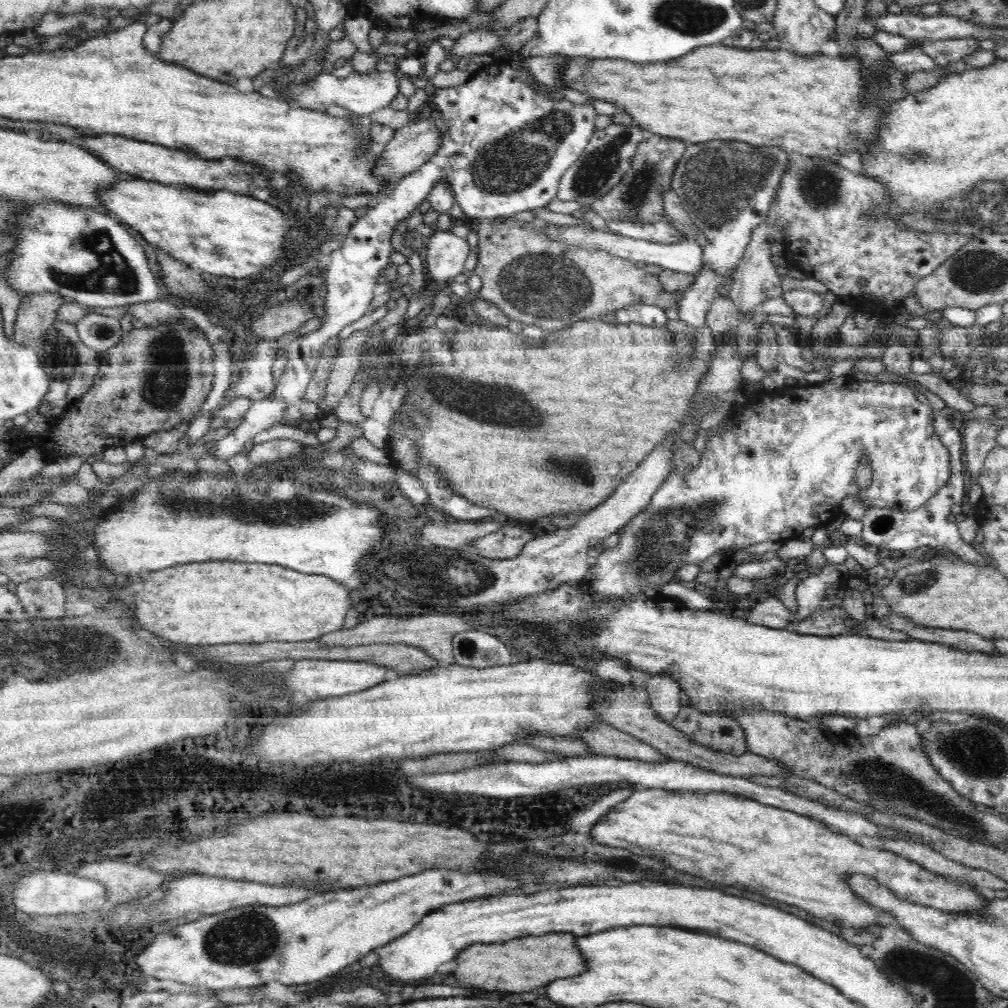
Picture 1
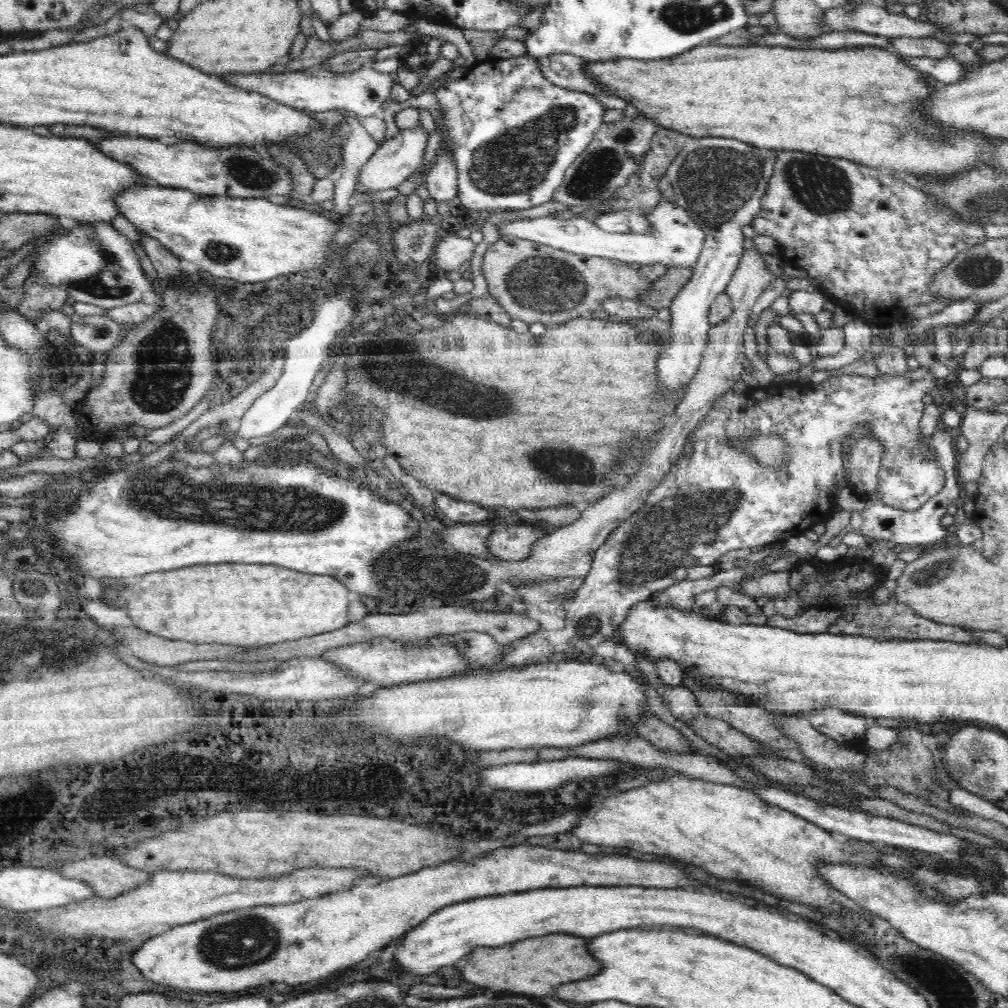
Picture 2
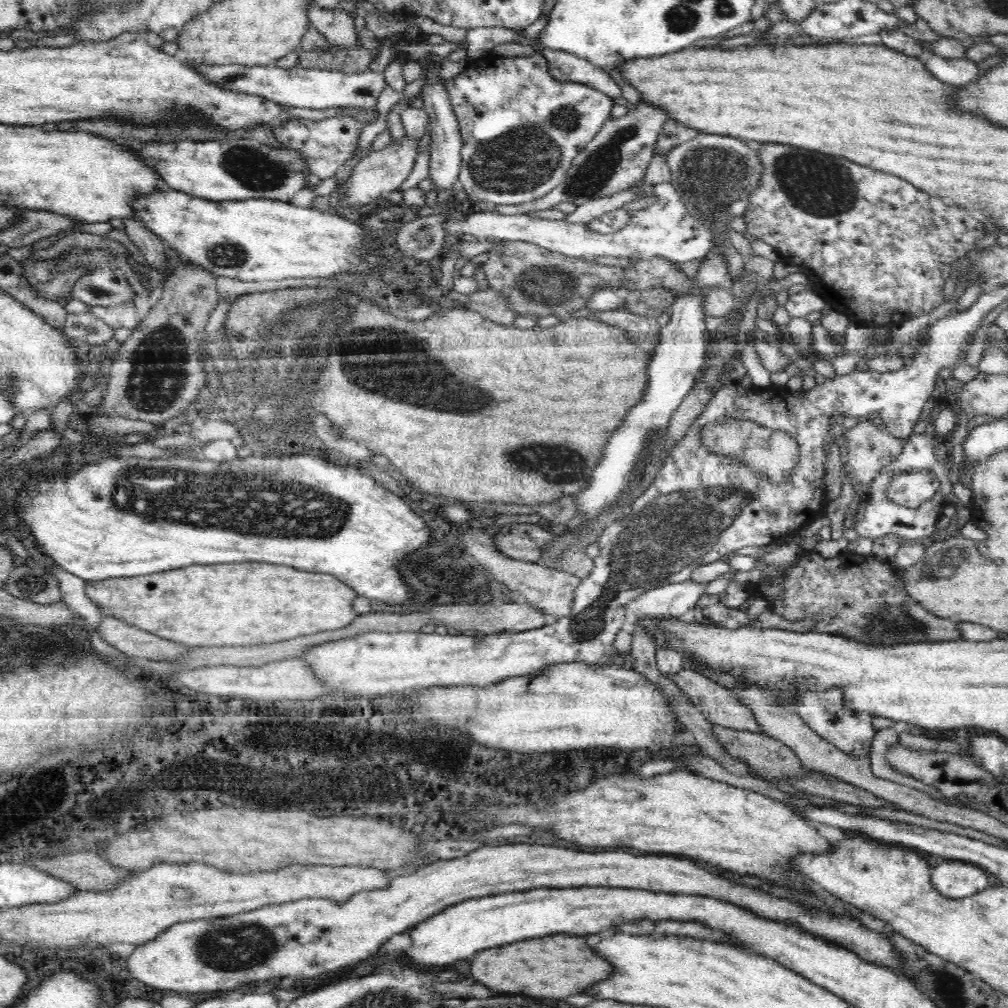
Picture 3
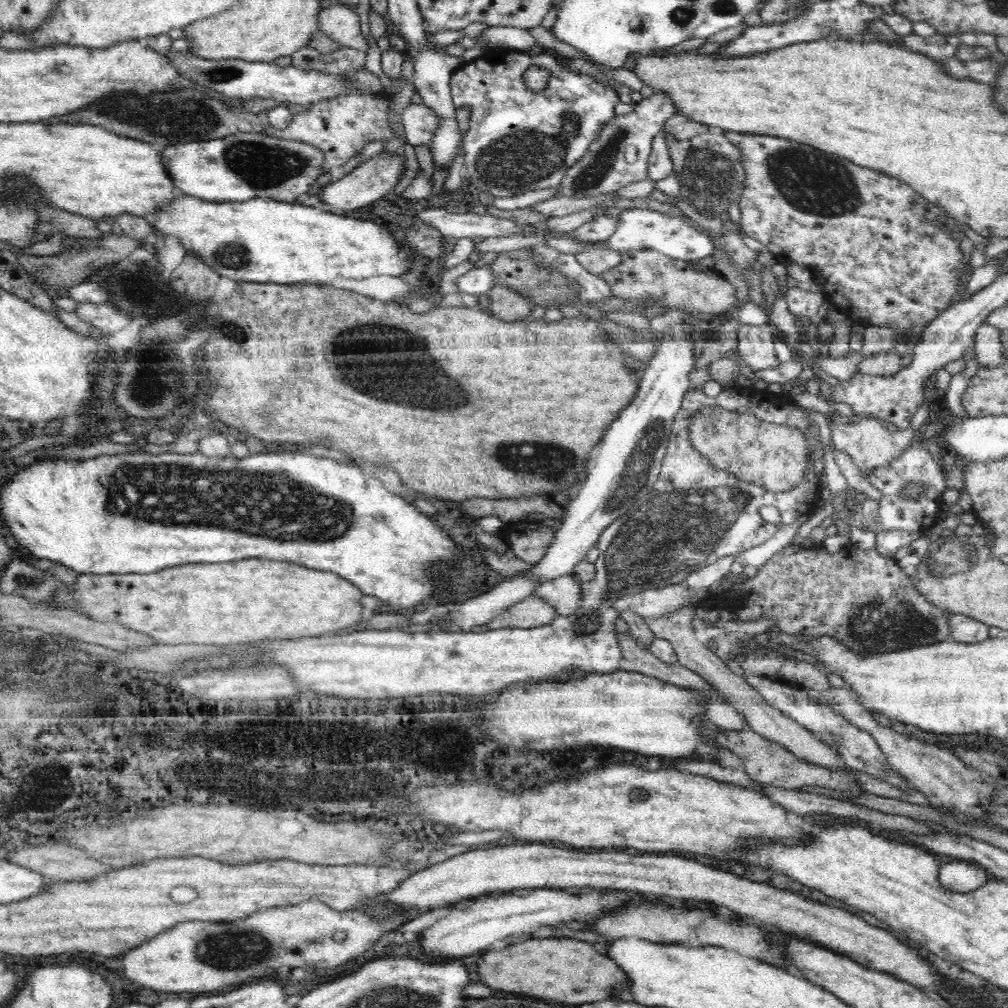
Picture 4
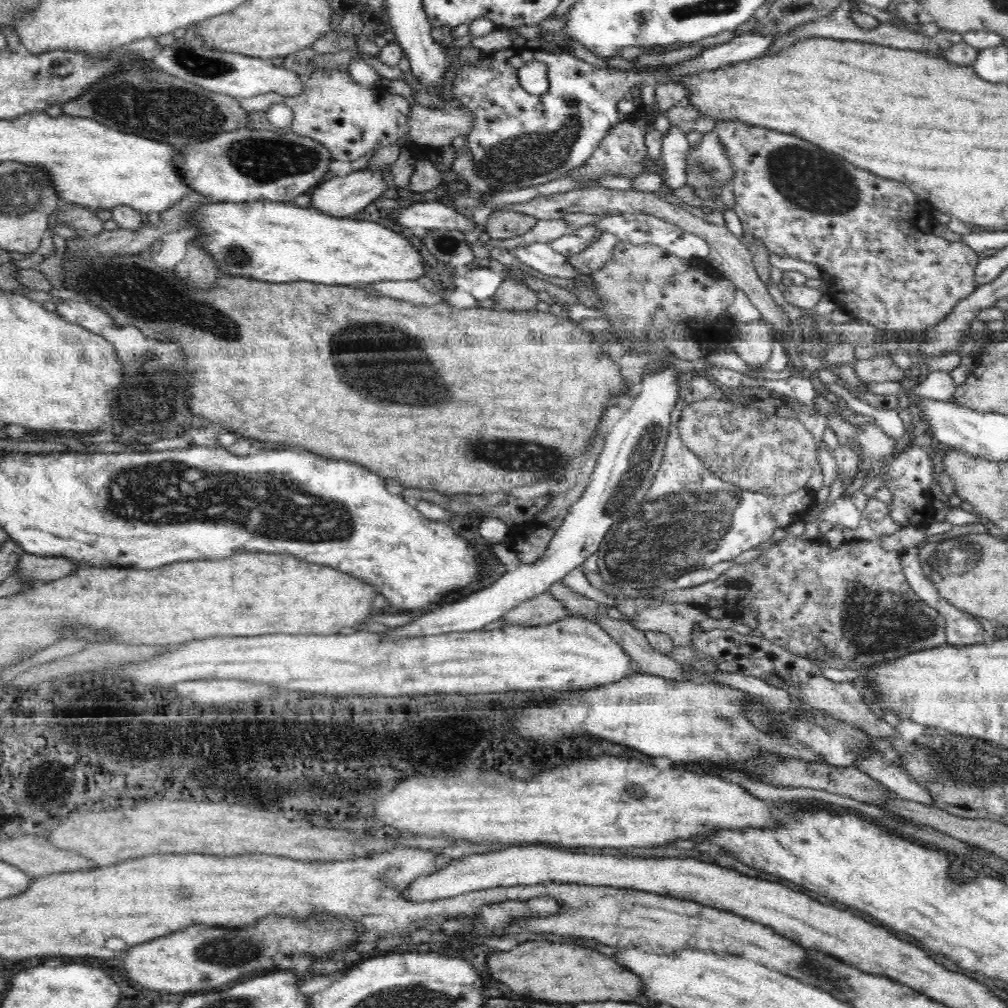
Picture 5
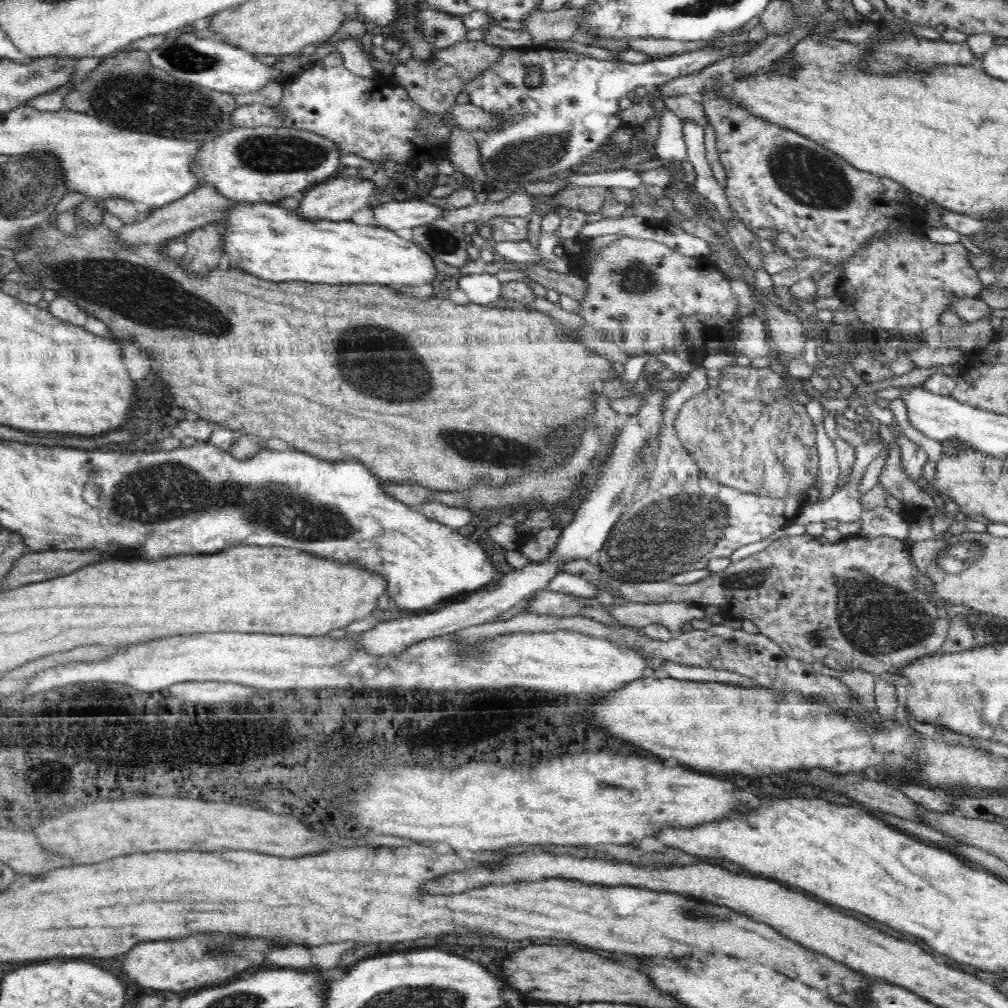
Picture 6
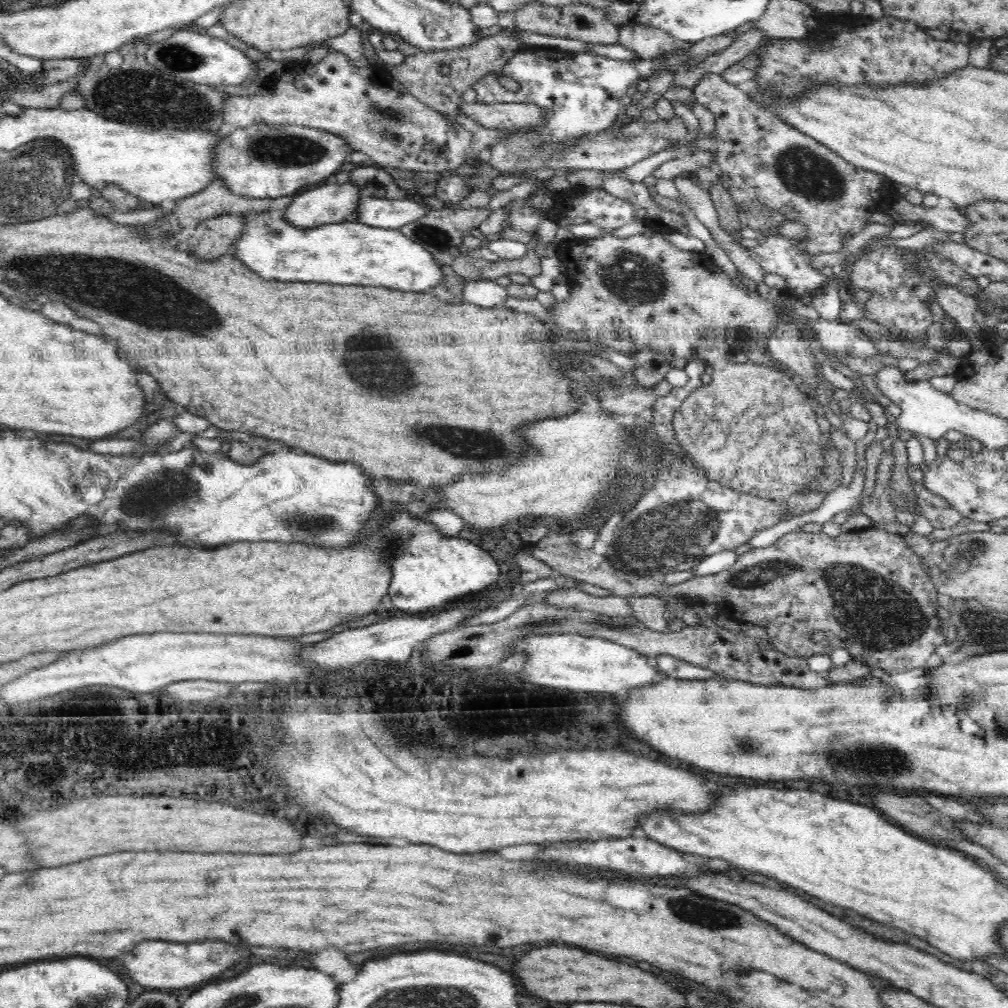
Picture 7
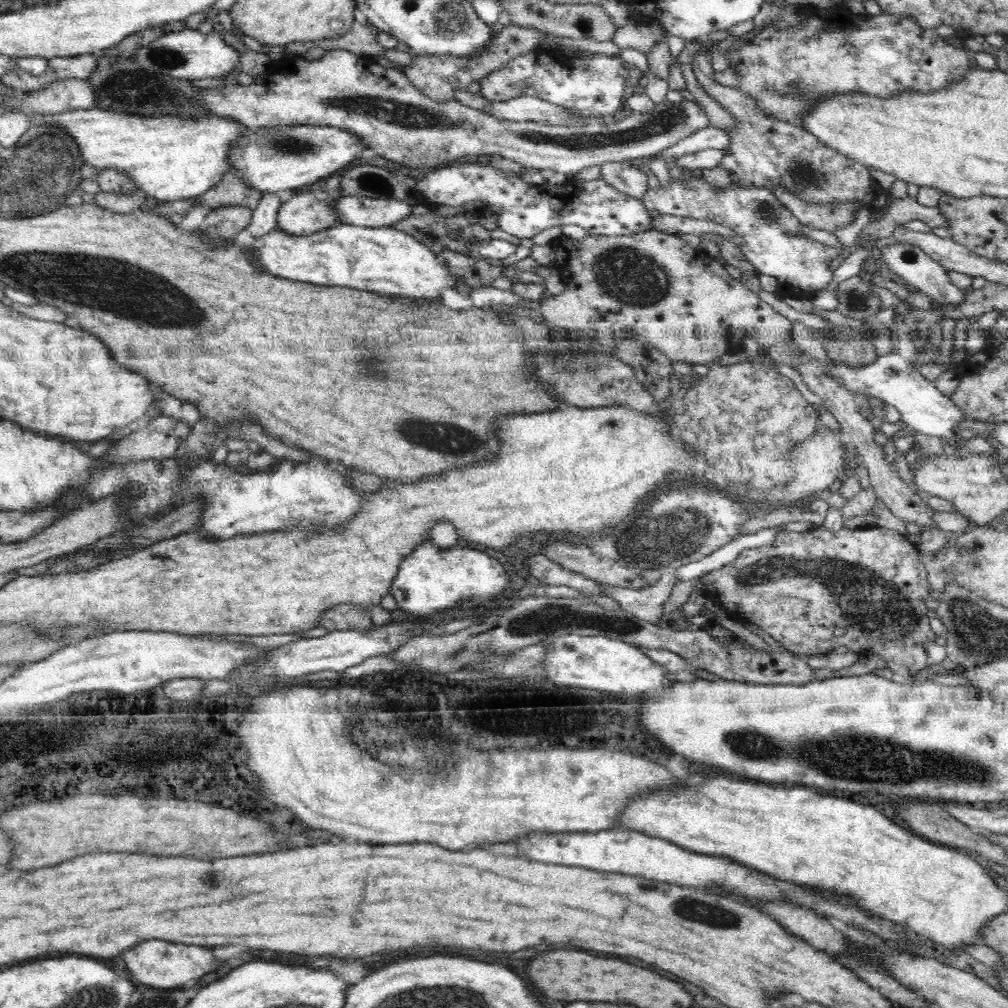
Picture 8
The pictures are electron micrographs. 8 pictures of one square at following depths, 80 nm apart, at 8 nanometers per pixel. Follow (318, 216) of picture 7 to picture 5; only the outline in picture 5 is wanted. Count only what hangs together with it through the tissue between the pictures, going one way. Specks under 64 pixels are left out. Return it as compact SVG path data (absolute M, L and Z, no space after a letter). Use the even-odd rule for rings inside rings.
M363 168L323 181L312 191L310 207L336 218L351 218L387 189L385 171Z

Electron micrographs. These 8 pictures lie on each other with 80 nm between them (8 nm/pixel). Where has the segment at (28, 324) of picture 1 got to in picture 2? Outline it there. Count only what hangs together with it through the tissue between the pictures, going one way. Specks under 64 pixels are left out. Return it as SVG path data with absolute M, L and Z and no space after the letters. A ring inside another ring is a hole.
M30 270L29 274L31 277L23 282L25 295L17 309L34 325L42 326L41 314L50 309L60 309L60 306L69 302L68 291L58 285L44 285L44 281L33 276L36 270Z

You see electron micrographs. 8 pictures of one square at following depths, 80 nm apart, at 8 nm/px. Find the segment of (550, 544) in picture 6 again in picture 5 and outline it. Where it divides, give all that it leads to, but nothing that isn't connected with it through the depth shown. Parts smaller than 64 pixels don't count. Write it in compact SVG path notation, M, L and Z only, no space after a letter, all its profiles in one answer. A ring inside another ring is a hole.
M530 523L529 525L512 526L508 532L508 538L510 547L518 555L520 561L523 564L530 564L544 556L554 534L554 529Z

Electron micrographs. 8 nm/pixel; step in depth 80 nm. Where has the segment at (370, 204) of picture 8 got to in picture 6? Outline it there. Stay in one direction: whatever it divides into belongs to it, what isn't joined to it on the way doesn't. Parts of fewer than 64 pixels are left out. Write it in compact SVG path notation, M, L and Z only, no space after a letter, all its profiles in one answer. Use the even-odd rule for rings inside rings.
M414 199L380 203L372 209L372 212L376 221L375 225L397 231L434 224L434 220L442 218L441 214L445 210L438 207L438 205L432 205L421 199Z

